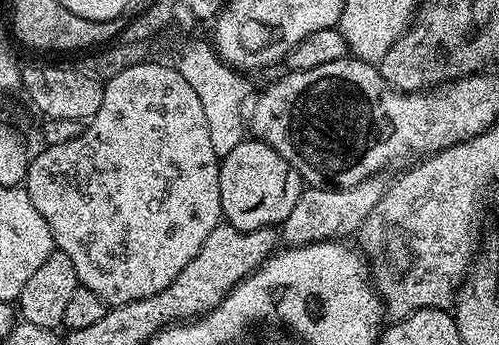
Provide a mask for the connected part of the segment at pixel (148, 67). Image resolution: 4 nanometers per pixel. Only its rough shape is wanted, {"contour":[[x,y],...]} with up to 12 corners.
{"contour":[[175,66],[103,84],[26,190],[80,286],[162,293],[221,226]]}

